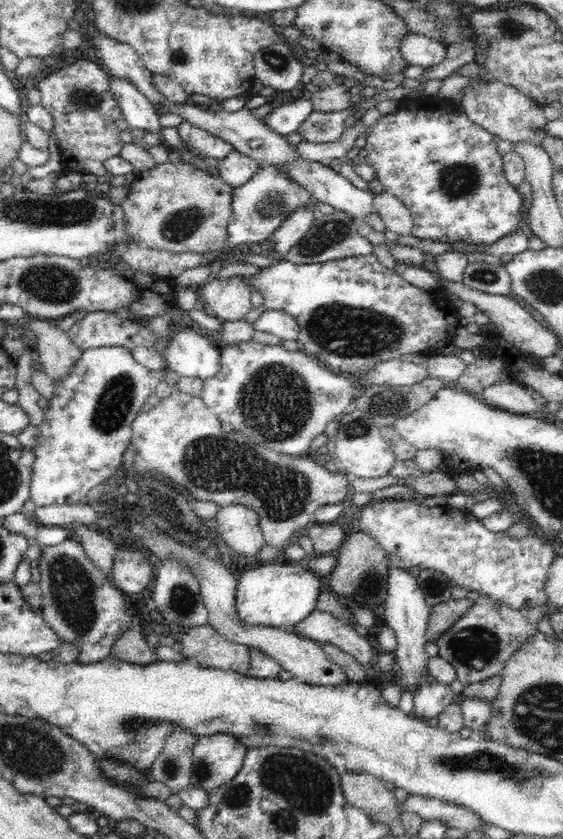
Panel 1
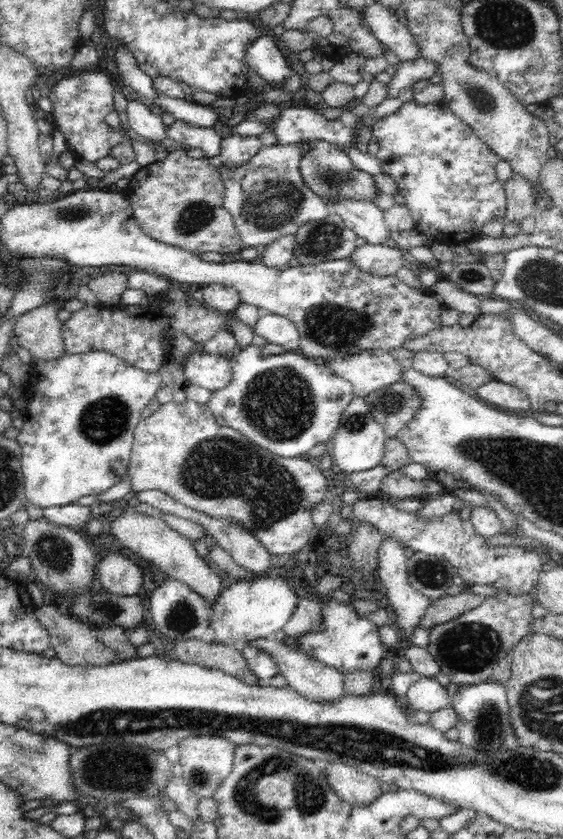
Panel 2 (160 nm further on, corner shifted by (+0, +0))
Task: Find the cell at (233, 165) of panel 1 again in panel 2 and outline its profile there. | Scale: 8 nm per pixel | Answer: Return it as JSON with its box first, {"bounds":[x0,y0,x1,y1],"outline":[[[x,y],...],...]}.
{"bounds":[221,135,263,166],"outline":[[[224,135],[221,142],[221,166],[242,166],[249,158],[256,155],[263,147],[257,136]]]}

